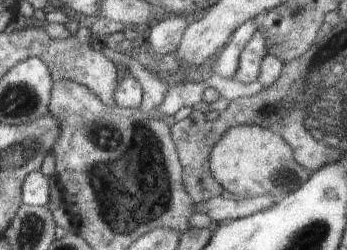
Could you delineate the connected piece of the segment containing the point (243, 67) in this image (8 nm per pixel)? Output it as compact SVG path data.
M259 24L251 39L244 45L239 56L238 70L233 79L243 83L257 81L263 58L267 55L267 40L265 39L267 35L263 36L260 26Z

